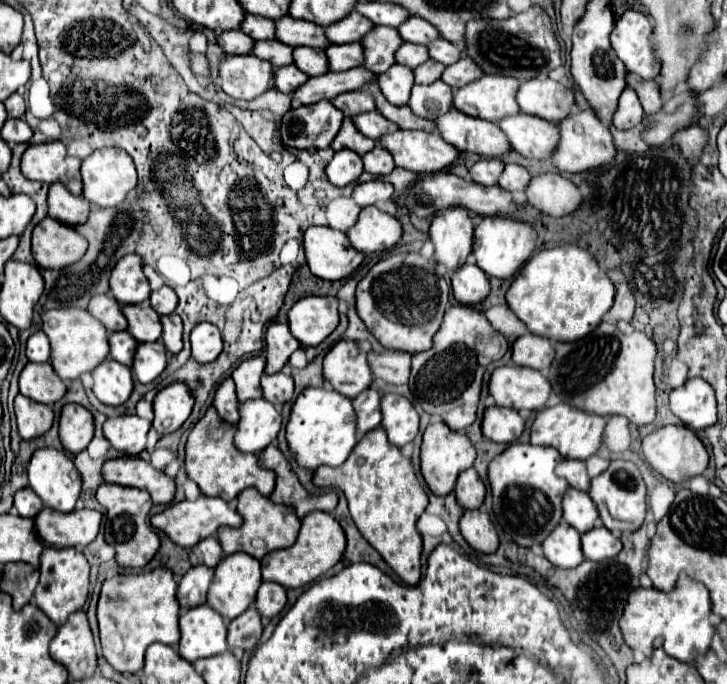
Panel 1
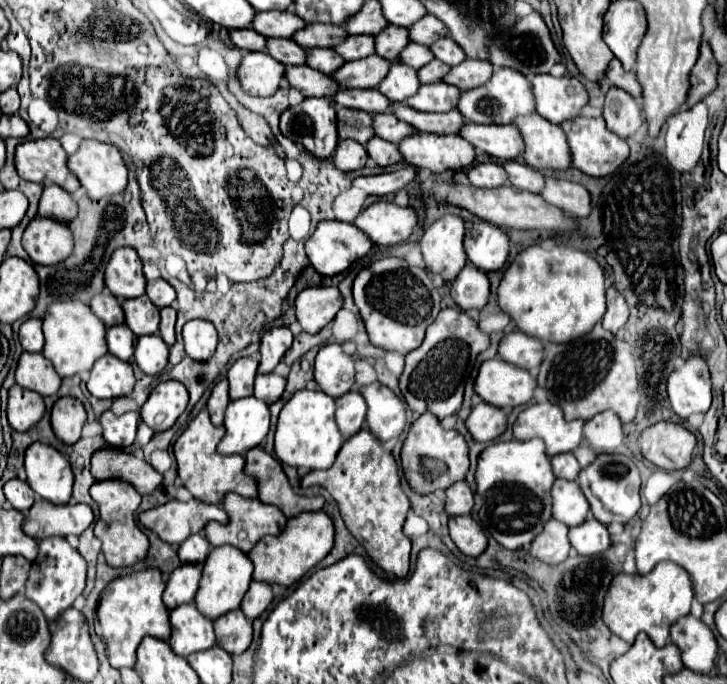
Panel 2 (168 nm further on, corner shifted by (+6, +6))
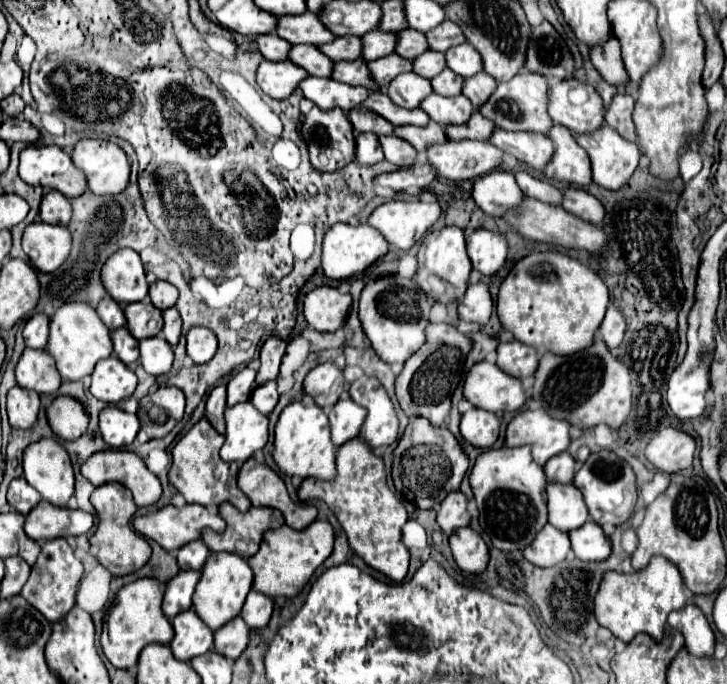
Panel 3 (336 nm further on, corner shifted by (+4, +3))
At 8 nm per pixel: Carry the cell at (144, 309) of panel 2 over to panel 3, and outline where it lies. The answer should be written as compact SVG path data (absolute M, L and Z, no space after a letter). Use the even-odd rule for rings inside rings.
M148 297L138 303L128 303L124 307L124 315L130 333L138 341L154 337L162 331L162 311L156 309Z

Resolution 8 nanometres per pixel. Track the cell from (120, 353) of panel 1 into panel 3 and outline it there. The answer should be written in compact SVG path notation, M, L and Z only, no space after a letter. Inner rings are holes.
M118 327L118 331L112 331L112 343L114 343L114 355L124 363L124 365L132 365L138 361L138 341L130 335L130 331L126 331L124 327Z

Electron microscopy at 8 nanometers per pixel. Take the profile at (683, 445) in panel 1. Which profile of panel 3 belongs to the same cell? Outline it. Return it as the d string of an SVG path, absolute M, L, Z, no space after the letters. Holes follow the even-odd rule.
M660 429L646 447L646 459L664 473L678 473L692 465L696 439L680 429Z

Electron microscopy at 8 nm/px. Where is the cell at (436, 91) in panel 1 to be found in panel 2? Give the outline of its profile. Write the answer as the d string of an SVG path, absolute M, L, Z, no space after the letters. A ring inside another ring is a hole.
M424 84L412 98L406 100L408 106L420 112L450 112L458 106L460 90L452 84Z

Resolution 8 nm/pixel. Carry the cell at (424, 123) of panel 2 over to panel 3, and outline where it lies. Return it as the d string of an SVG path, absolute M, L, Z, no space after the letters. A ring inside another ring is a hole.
M474 111L468 123L464 123L464 125L442 125L442 129L446 131L446 137L450 141L460 141L460 139L484 141L490 137L490 133L496 129L496 125L490 119L486 119Z

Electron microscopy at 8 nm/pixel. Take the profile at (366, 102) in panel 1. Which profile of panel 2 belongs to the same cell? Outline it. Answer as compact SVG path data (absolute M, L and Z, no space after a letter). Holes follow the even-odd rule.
M376 88L340 90L334 96L334 102L338 102L340 106L346 106L346 108L364 110L364 112L370 112L370 114L380 114L380 112L388 112L390 110L390 100L384 98L382 92L378 92Z

